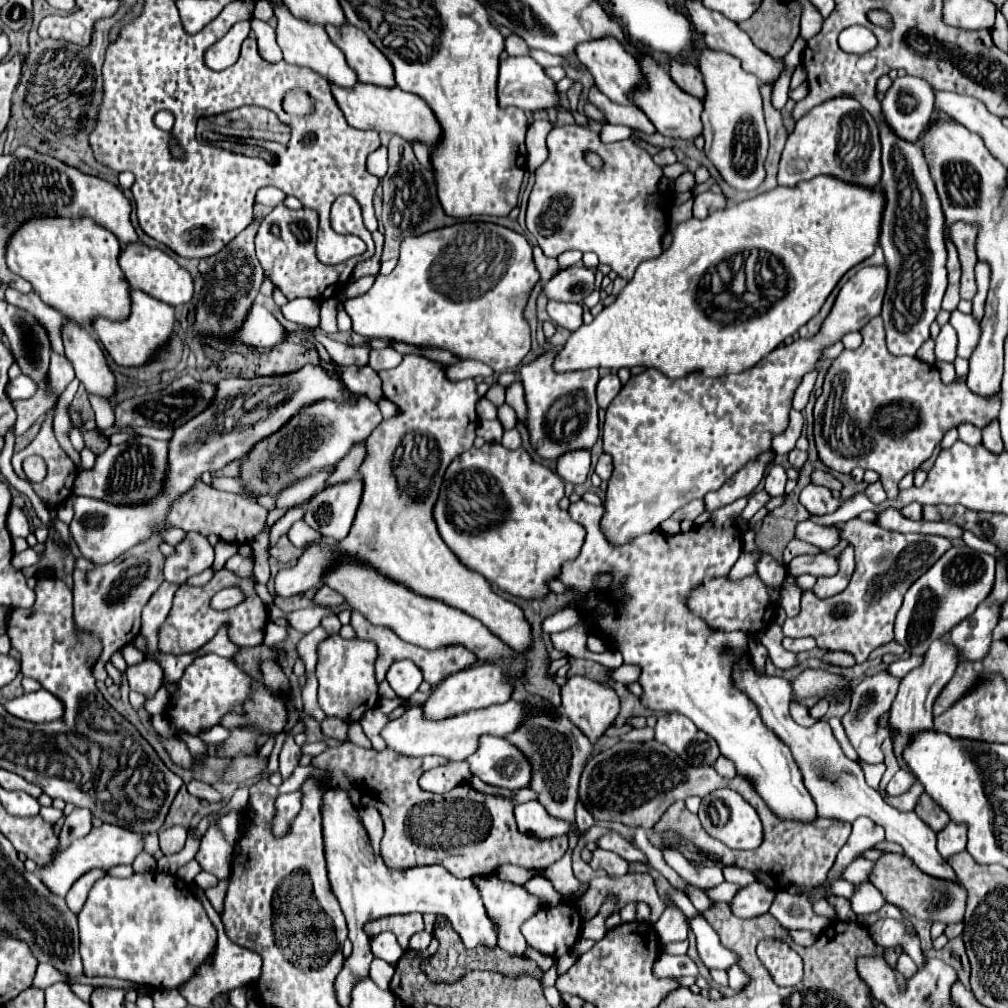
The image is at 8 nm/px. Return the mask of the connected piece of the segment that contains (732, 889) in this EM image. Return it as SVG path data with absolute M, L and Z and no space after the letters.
M722 883L722 885L718 885L718 887L710 889L710 891L706 891L706 895L712 897L712 899L730 903L738 891L740 891L740 885L734 885L734 883Z

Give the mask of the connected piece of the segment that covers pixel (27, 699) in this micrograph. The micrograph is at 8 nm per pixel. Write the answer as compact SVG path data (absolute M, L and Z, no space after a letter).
M44 689L36 693L24 693L16 699L10 699L4 703L4 709L14 717L32 721L32 723L50 723L58 719L64 711L62 703Z

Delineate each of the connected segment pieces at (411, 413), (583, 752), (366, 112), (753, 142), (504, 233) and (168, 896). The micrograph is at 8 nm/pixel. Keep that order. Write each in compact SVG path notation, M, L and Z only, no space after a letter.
M406 355L402 365L394 369L378 371L378 377L382 379L384 399L392 401L398 413L392 419L384 419L372 431L372 435L364 441L366 455L358 469L364 483L364 493L362 493L362 501L360 501L354 525L348 537L340 541L340 547L344 547L350 553L358 553L370 567L396 579L398 583L404 583L412 591L424 597L440 599L446 605L456 607L472 615L474 619L480 619L484 627L488 627L496 637L500 637L514 651L526 651L532 643L532 635L530 635L530 625L524 619L522 609L502 599L500 595L496 595L490 589L490 583L480 573L470 571L468 567L464 567L464 563L460 563L460 559L442 541L432 517L432 507L436 503L446 467L450 465L452 459L468 451L476 439L478 417L474 411L474 405L480 399L476 393L476 383L472 379L464 379L456 383L448 381L440 363L430 361L426 357L414 357L414 355Z
M532 715L524 725L520 725L518 731L510 733L506 737L510 743L514 743L532 763L532 783L530 789L538 793L538 801L546 807L546 811L568 823L575 822L576 801L578 801L578 781L580 773L594 751L594 745L588 741L588 737L564 715L552 717L552 715Z
M330 83L332 95L338 103L338 107L342 109L346 121L350 127L354 129L374 129L374 131L390 131L390 133L398 133L400 137L408 139L408 141L424 141L426 145L434 145L440 139L440 123L436 121L432 109L428 107L428 103L424 103L424 99L420 99L414 93L406 93L400 91L398 87L378 87L378 85L366 85L366 83L356 83L354 87L346 89L346 87L336 87Z
M702 49L696 65L704 77L706 97L702 101L702 125L704 125L704 139L706 139L706 155L716 165L720 175L740 191L756 189L764 177L764 161L768 153L768 133L764 123L762 111L762 95L760 95L760 81L756 75L742 69L740 59L734 55Z
M456 223L456 225L444 227L440 231L430 231L428 235L406 237L400 243L400 261L390 275L386 275L386 277L380 275L368 293L364 293L360 297L340 299L340 301L344 305L344 311L352 319L352 331L358 335L364 335L368 339L394 339L394 341L410 343L416 347L440 347L440 349L450 351L458 359L478 359L478 361L490 365L494 369L494 373L502 373L506 369L518 367L530 351L530 325L522 313L526 309L526 303L528 303L530 293L532 293L534 285L538 283L538 279L540 279L540 275L538 275L538 269L532 259L532 247L520 233L494 225L494 223Z
M156 869L128 879L106 873L90 889L78 925L86 977L118 977L152 989L182 987L216 945L216 929L190 885Z

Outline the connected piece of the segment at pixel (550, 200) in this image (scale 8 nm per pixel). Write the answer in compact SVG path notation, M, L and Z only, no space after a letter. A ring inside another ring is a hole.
M562 125L548 133L548 161L536 169L536 183L530 193L526 225L536 237L540 249L548 257L558 257L564 251L594 251L600 263L610 265L622 279L630 281L636 267L662 253L660 239L666 233L668 219L668 197L660 191L660 179L664 177L662 167L656 165L650 153L638 147L632 139L618 143L602 143L600 135L582 125ZM586 153L596 153L602 159L602 167L594 169L584 159Z

